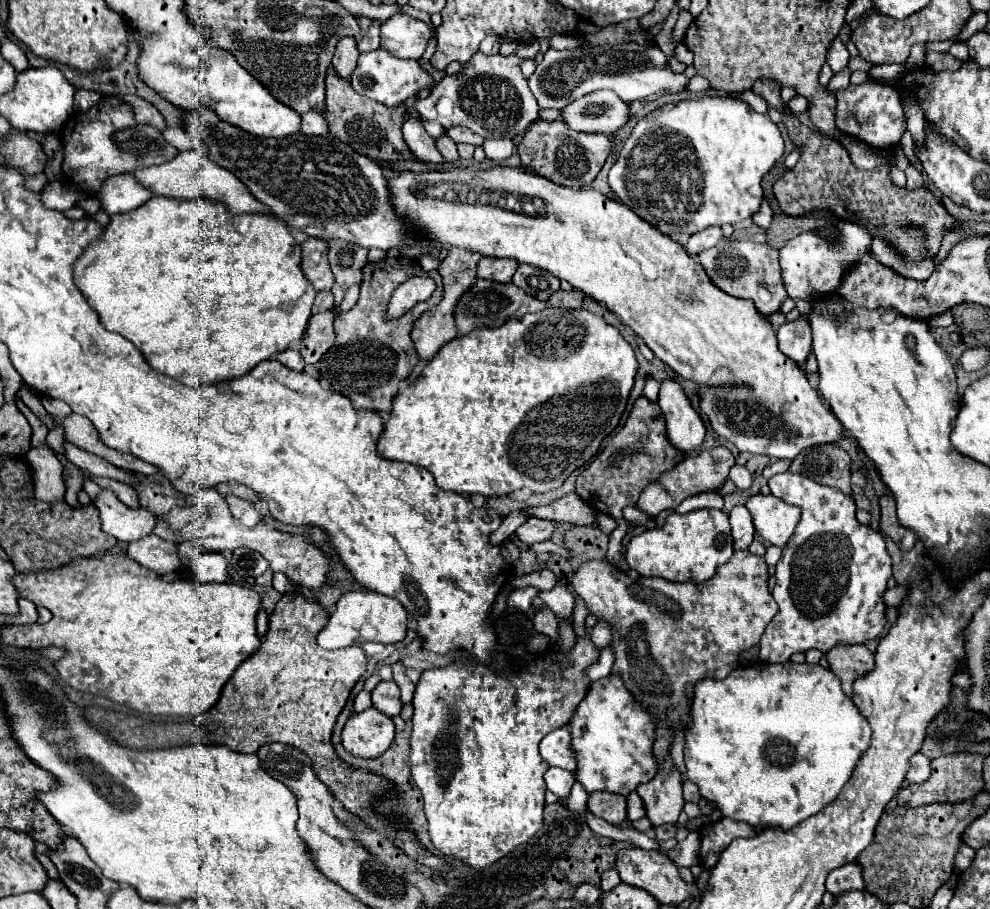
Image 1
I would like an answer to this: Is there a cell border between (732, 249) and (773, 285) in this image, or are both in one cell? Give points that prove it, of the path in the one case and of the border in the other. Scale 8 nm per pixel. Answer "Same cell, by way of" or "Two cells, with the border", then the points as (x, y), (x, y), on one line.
Same cell, by way of (764, 260)

